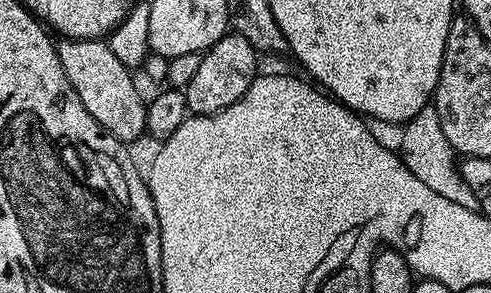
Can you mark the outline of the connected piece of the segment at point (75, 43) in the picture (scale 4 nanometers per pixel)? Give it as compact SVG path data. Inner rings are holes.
M63 38L61 42L57 44L60 65L64 65L64 73L68 73L68 81L72 81L72 89L76 89L76 97L80 97L84 109L121 143L133 145L138 138L143 138L147 100L138 92L125 61L102 39Z

